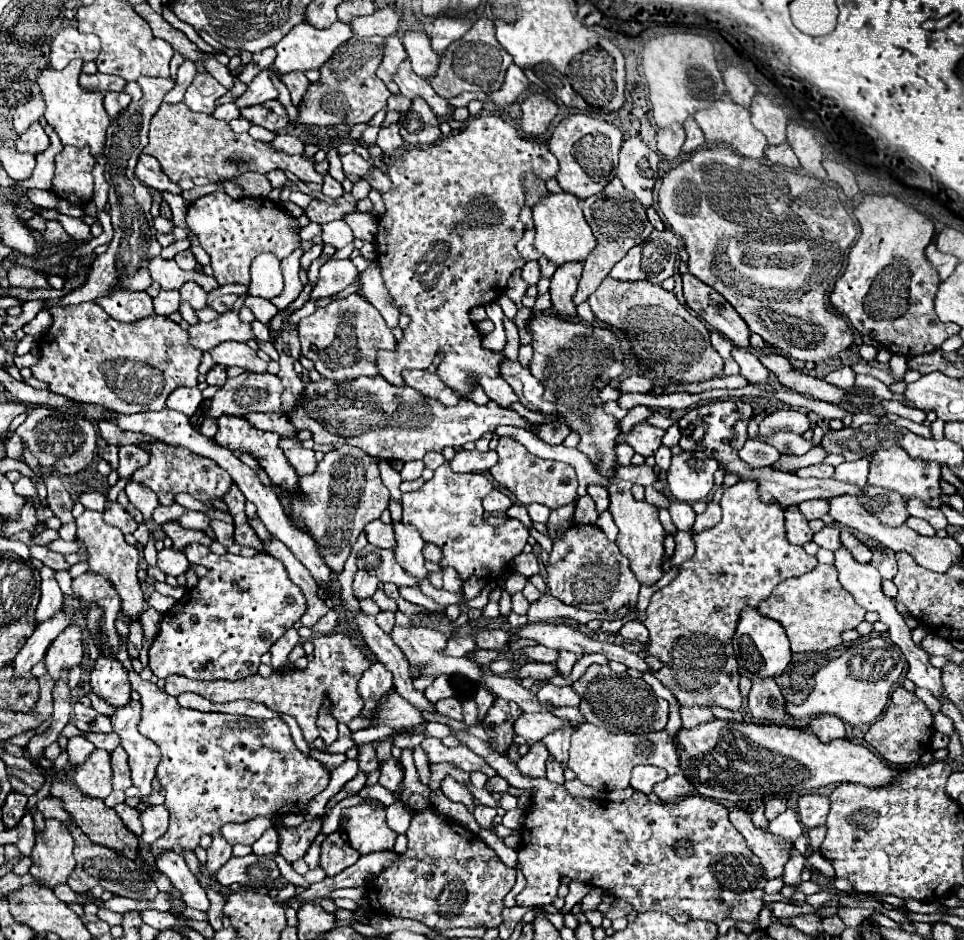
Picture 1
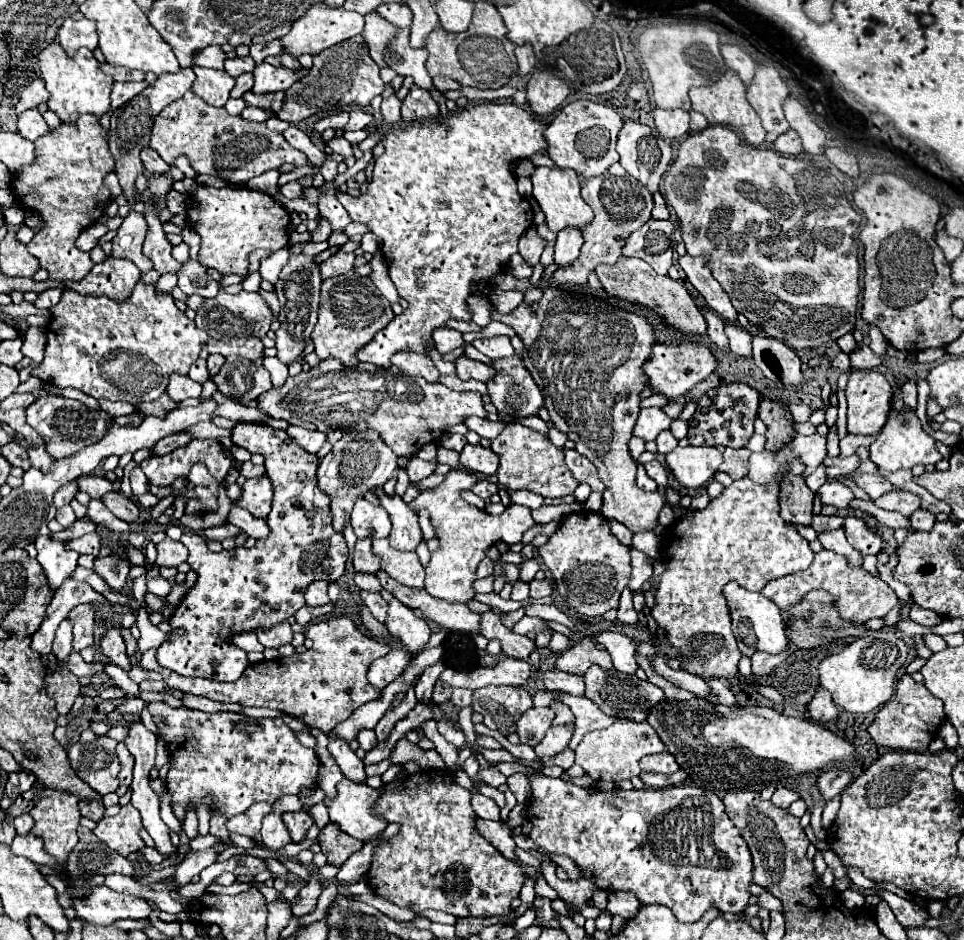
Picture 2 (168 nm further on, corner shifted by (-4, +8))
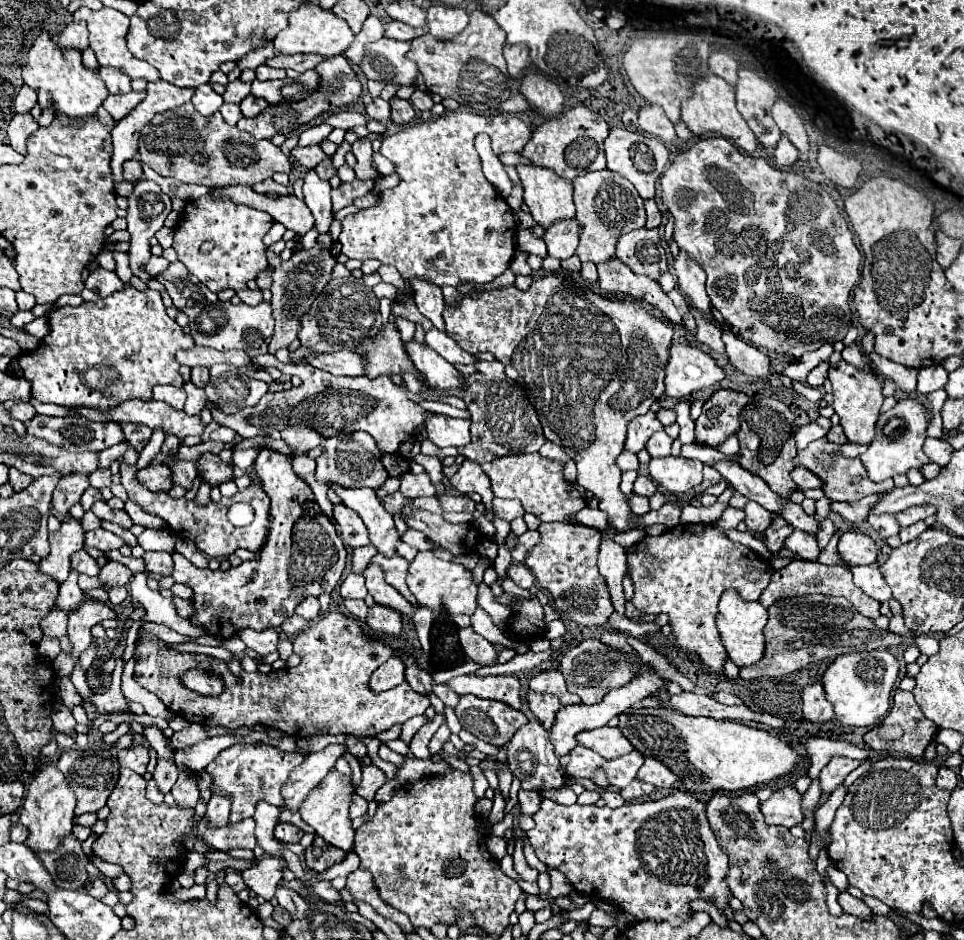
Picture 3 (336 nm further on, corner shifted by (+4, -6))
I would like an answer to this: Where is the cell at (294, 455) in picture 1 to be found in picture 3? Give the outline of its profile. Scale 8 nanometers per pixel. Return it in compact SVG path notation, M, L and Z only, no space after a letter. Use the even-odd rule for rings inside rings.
M289 426L289 428L281 430L281 438L289 444L289 448L295 456L305 456L311 448L315 448L323 442L323 438L319 438L319 434L315 434L315 430L307 430L307 426Z

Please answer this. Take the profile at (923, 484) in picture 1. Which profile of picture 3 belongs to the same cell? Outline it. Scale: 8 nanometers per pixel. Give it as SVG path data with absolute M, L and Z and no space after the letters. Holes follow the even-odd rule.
M909 398L899 400L895 408L891 408L889 412L879 416L877 428L875 428L875 432L877 432L875 440L869 444L867 452L863 452L859 456L873 482L883 482L887 478L893 478L895 474L907 474L911 468L921 470L925 464L931 462L923 452L923 442L927 438L927 434L925 434L927 422L929 422L929 416L927 416L925 408L919 402L909 400Z

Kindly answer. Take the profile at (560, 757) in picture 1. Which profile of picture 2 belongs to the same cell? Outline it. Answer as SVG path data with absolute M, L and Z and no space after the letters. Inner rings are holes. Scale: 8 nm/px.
M551 704L551 710L555 712L555 720L553 726L561 726L561 724L573 724L573 712L565 706L565 704Z

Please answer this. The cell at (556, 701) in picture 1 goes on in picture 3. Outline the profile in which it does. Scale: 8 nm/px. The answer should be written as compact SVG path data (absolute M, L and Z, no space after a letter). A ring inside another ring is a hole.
M549 670L549 672L541 672L535 678L531 678L529 688L537 694L555 694L563 706L569 704L579 704L581 698L577 694L571 694L563 682L563 674L559 674L559 670Z

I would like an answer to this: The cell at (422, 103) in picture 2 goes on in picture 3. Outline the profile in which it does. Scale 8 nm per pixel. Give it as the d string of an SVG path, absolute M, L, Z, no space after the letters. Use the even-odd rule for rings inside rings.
M393 98L389 104L391 104L391 120L395 124L403 126L403 124L411 124L411 122L417 120L417 114L415 114L415 110L413 110L413 106L411 106L409 100Z

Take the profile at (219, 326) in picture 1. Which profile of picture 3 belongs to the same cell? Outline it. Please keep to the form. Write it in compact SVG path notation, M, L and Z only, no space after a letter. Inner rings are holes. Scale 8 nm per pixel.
M215 302L203 308L187 308L185 314L189 316L189 334L199 346L209 346L221 352L227 350L251 350L259 348L271 334L273 334L273 318L271 318L271 304L261 302L257 306L247 304L231 304L231 302Z

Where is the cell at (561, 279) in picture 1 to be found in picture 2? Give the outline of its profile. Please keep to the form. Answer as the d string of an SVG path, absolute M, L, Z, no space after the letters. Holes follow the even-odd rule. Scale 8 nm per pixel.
M563 228L563 232L557 234L555 242L555 262L559 266L569 266L581 252L583 236L577 228Z

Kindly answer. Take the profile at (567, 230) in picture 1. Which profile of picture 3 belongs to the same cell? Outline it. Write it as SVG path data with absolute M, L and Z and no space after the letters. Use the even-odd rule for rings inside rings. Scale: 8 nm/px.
M517 166L517 172L525 190L525 204L543 230L557 220L575 218L573 184L569 180L559 178L553 170L537 166Z

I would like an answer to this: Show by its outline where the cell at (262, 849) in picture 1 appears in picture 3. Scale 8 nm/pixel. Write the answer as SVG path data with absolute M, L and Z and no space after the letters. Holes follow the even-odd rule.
M259 802L259 806L257 806L253 818L255 818L255 822L257 822L257 828L255 828L257 844L265 850L265 854L269 854L269 856L279 856L279 858L287 860L289 870L293 870L297 878L303 878L303 866L301 866L297 854L293 854L291 850L287 850L287 848L283 846L283 842L279 842L279 840L273 836L273 830L275 830L275 826L279 824L279 808L277 808L277 806L271 806L271 804L267 804L267 802Z

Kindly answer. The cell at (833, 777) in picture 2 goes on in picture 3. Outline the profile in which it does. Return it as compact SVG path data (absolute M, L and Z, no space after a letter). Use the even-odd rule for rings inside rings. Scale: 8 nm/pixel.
M839 756L831 758L829 764L819 774L821 792L831 794L833 790L837 790L843 784L843 780L847 778L847 774L851 770L855 770L859 764L861 764L859 760L851 760L851 758L839 758Z

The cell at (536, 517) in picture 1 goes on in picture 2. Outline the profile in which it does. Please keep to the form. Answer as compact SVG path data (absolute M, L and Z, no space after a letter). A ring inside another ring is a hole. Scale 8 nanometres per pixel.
M507 490L511 504L521 504L527 508L539 508L543 506L543 496L531 492L531 490Z

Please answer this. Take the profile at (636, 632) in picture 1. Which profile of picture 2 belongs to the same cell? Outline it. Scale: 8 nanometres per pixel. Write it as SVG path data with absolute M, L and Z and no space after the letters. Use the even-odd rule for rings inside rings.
M625 588L621 592L621 600L619 600L619 608L617 608L617 620L625 622L625 624L635 624L639 620L635 608L633 608L633 592L629 588Z

